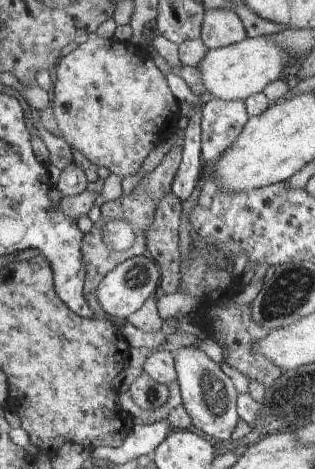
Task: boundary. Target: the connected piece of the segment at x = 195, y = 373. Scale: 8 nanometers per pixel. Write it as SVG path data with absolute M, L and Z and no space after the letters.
M192 345L176 350L175 365L182 404L190 413L193 426L212 438L230 438L239 417L235 407L237 393L230 378L222 373L219 364L214 363L200 348L192 348Z

